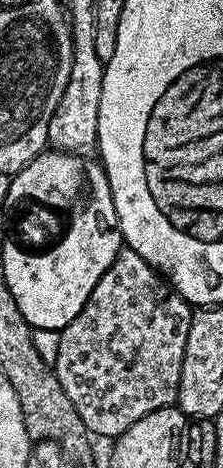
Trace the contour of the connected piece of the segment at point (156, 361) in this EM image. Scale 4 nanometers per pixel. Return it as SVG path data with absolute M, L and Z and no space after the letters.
M123 249L118 253L111 269L107 269L107 273L103 273L103 277L99 277L99 285L95 285L95 289L91 289L91 297L87 297L87 305L83 305L83 309L77 314L75 321L71 321L60 331L59 337L59 353L55 366L59 385L63 385L63 393L67 393L71 405L75 405L75 413L79 413L79 417L83 417L83 425L89 430L90 436L116 437L122 435L127 429L131 429L131 425L135 425L135 421L139 421L139 417L147 417L147 413L155 413L159 409L176 404L179 393L179 373L183 373L183 353L187 349L187 333L191 329L193 313L194 308L189 302L178 291L174 291L168 282L154 271L151 264L143 261L143 257L139 257L139 253L128 249Z

